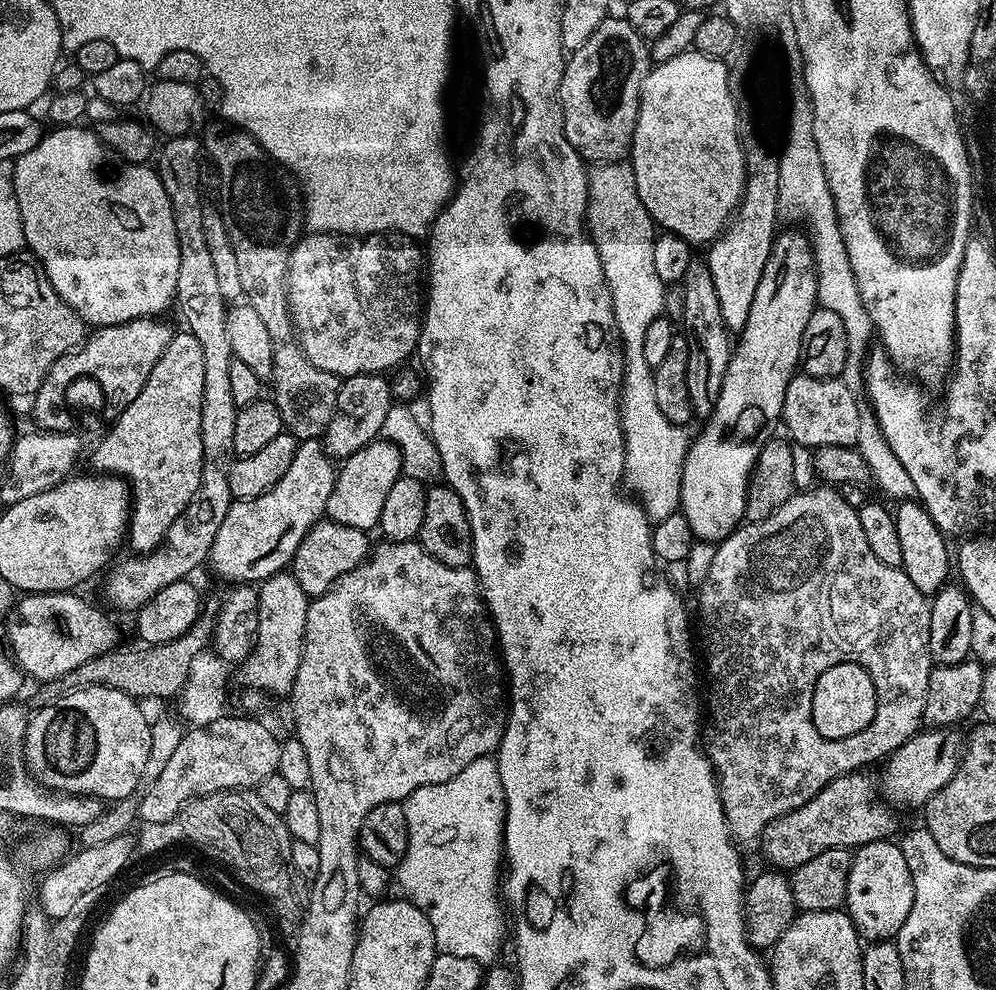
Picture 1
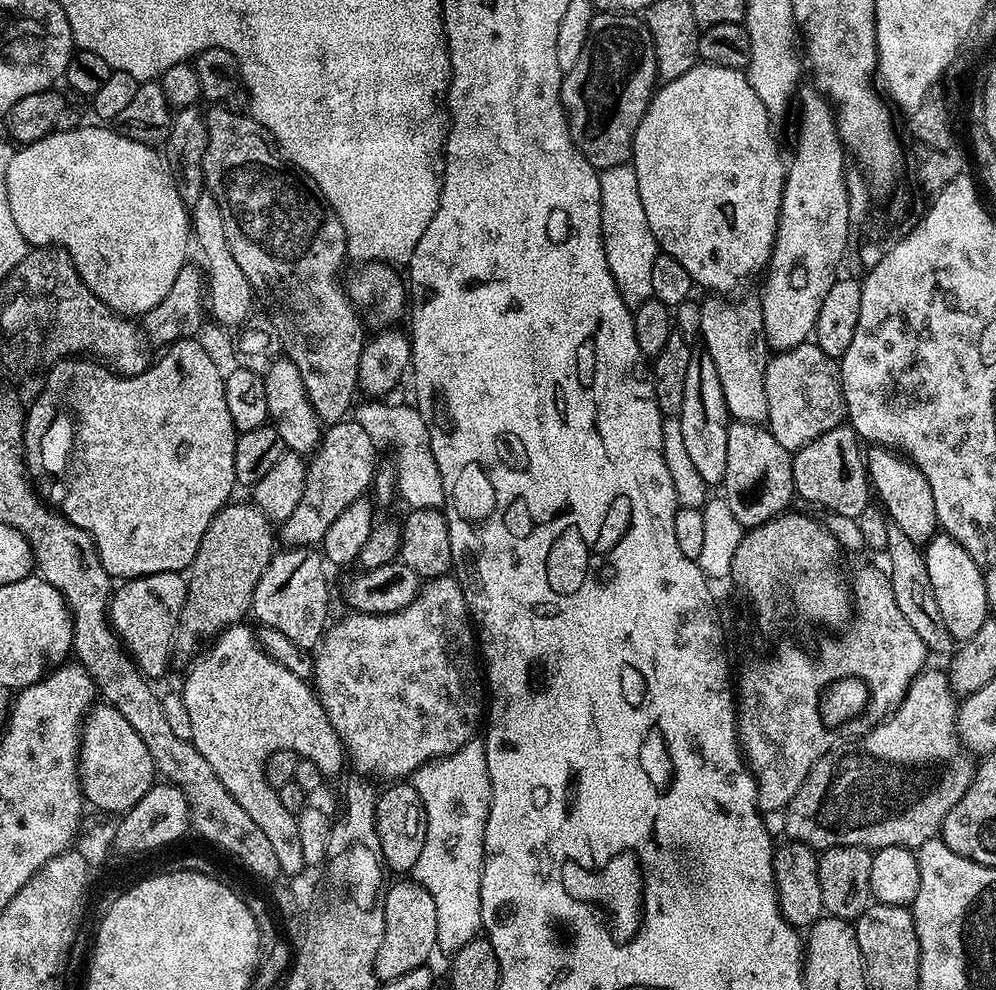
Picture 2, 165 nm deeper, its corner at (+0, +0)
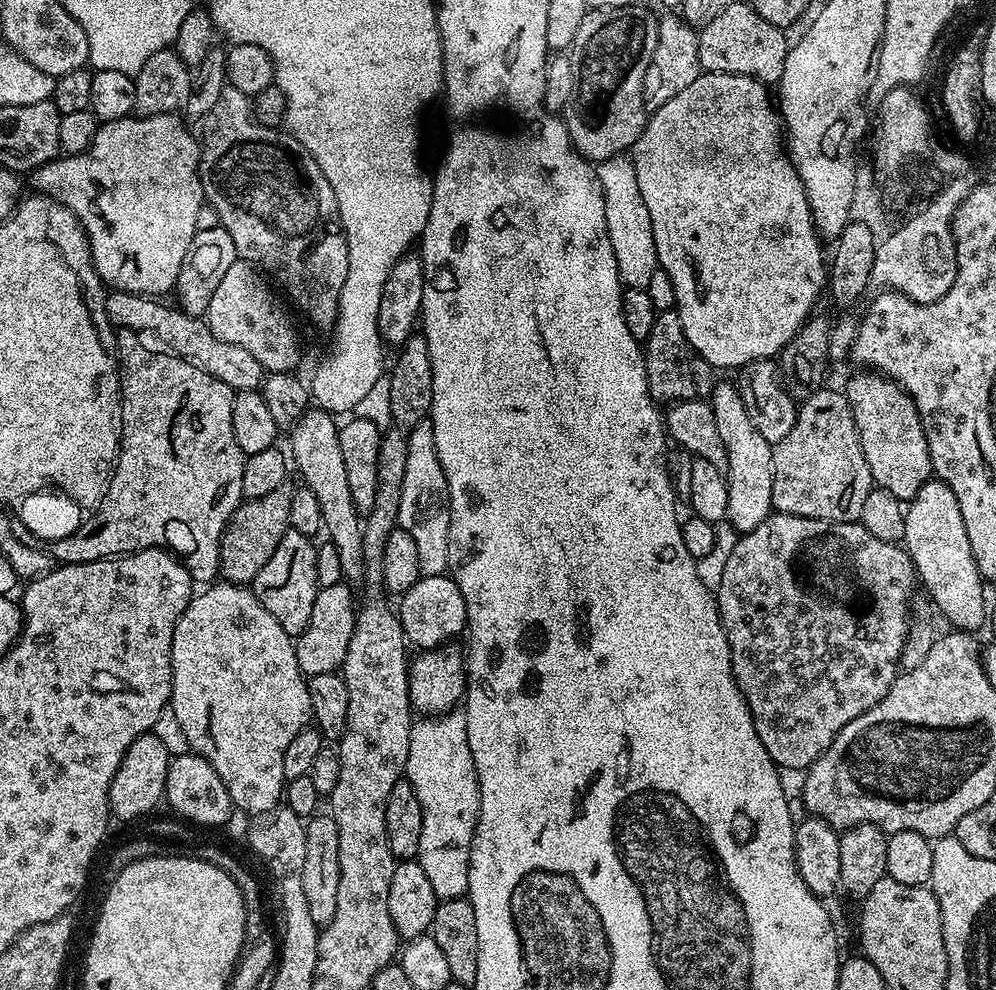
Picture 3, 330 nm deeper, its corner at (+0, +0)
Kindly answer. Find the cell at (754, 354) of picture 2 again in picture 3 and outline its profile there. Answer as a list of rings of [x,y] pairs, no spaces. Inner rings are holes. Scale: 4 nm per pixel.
[[[724,382],[717,383],[716,388],[713,390],[713,394],[710,399],[710,403],[712,405],[712,413],[714,414],[714,422],[718,426],[718,438],[722,438],[722,446],[726,450],[726,454],[728,455],[728,466],[726,469],[726,475],[728,477],[728,515],[727,521],[736,528],[736,531],[740,534],[750,532],[758,527],[766,517],[770,515],[773,511],[772,506],[772,450],[773,445],[768,444],[766,442],[766,438],[762,438],[762,434],[758,432],[756,429],[756,421],[754,419],[753,413],[750,411],[749,405],[746,403],[744,405],[744,400],[740,397],[740,392],[735,388],[732,384],[724,384]]]

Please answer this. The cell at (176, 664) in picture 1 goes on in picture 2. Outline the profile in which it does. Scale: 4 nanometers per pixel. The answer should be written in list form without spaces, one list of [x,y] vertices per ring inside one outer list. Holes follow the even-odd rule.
[[[250,502],[236,503],[223,506],[211,520],[199,543],[194,562],[187,569],[186,601],[182,604],[173,644],[179,657],[191,657],[202,638],[211,639],[247,617],[258,580],[275,553],[276,532],[268,516]]]

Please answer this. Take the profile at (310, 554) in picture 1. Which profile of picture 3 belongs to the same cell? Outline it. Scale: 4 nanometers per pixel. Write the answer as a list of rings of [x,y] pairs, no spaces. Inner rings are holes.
[[[421,575],[410,590],[402,594],[404,600],[398,604],[400,624],[404,628],[404,638],[416,650],[427,650],[447,645],[456,635],[465,631],[468,623],[466,602],[462,598],[462,590],[452,580],[451,575]]]

